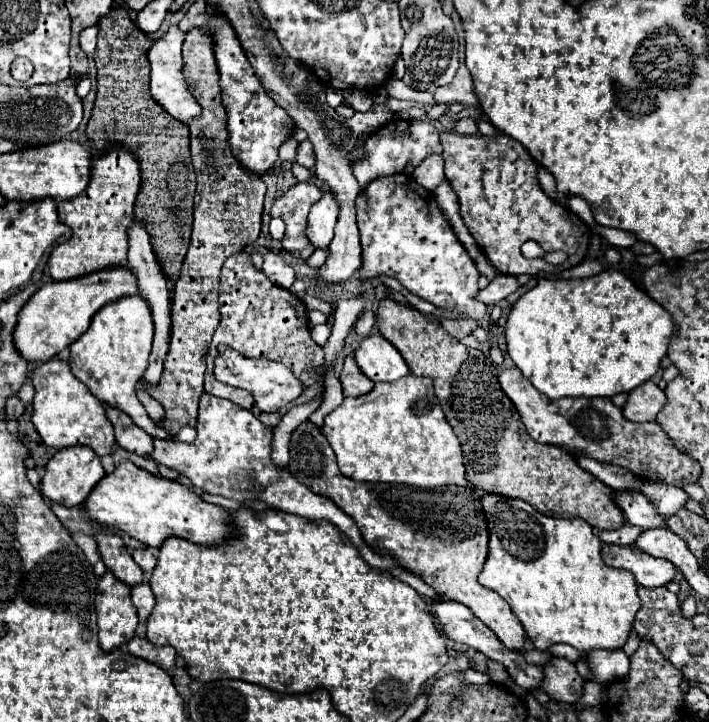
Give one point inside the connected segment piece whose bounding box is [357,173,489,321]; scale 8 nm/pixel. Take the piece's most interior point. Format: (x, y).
(404, 235)

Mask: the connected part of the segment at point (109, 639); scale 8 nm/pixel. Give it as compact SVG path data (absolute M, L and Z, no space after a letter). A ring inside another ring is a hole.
M105 571L99 581L95 611L101 649L113 651L133 639L137 611L131 603L131 587L119 581L111 571Z

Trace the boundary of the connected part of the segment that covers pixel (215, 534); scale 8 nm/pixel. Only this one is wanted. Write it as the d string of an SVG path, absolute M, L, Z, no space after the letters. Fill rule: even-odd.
M121 461L113 473L93 487L85 501L85 511L91 521L119 529L147 547L159 547L167 537L183 537L197 545L219 545L231 535L227 511L203 501L179 481L153 475L131 461Z

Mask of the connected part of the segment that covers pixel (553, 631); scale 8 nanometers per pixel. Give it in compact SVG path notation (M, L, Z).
M483 493L481 505L489 527L489 553L479 573L479 581L481 585L495 589L509 603L527 637L539 651L545 651L553 643L567 643L579 651L619 649L625 645L633 627L633 617L641 607L637 581L629 571L603 563L601 541L587 521L581 517L547 517L523 499L511 499L497 493Z

